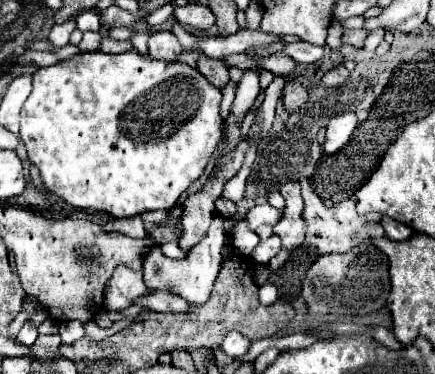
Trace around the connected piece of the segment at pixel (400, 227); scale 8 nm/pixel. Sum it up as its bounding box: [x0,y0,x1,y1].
[382,216,414,240]

